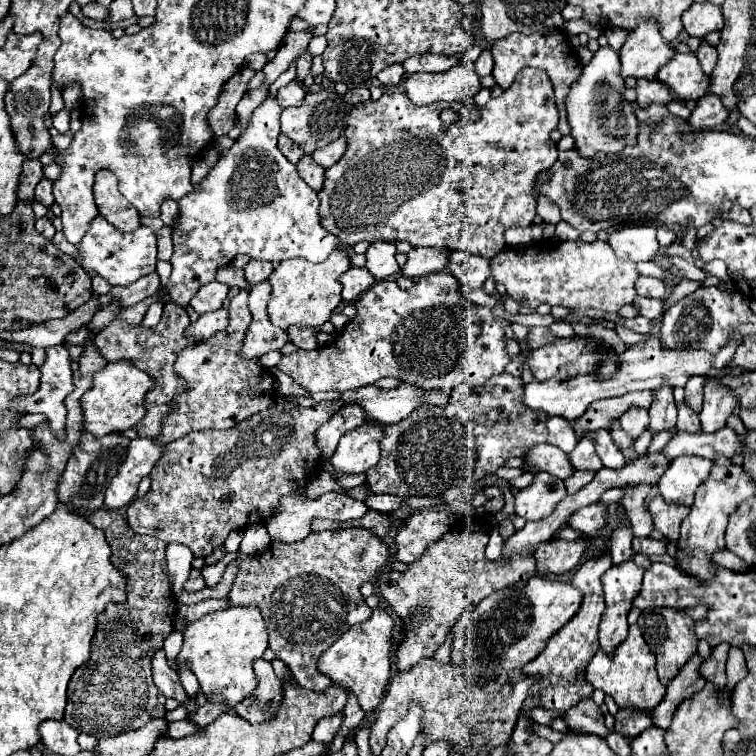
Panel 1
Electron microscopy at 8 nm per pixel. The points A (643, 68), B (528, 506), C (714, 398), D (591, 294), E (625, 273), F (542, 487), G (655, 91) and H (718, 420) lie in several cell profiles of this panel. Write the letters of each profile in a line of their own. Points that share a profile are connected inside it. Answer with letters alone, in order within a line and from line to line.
A
B F
C H
D E
G

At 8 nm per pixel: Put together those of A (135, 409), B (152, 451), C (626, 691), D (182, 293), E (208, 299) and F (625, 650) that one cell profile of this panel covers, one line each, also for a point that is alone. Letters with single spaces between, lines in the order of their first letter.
A
B
C F
D
E

